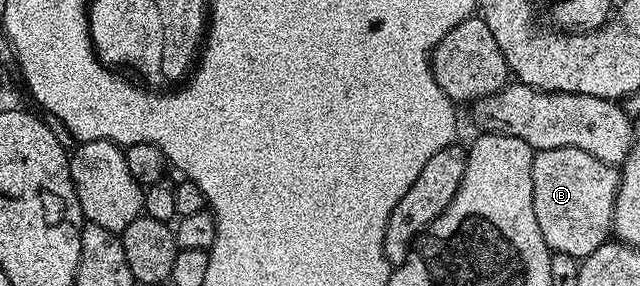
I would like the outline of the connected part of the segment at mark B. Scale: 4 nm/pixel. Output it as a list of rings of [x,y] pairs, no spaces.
[[[551,148],[538,150],[533,156],[533,199],[535,220],[539,220],[539,232],[553,254],[566,254],[578,260],[599,248],[610,237],[613,228],[613,213],[619,174],[603,160],[583,152],[579,148]]]

